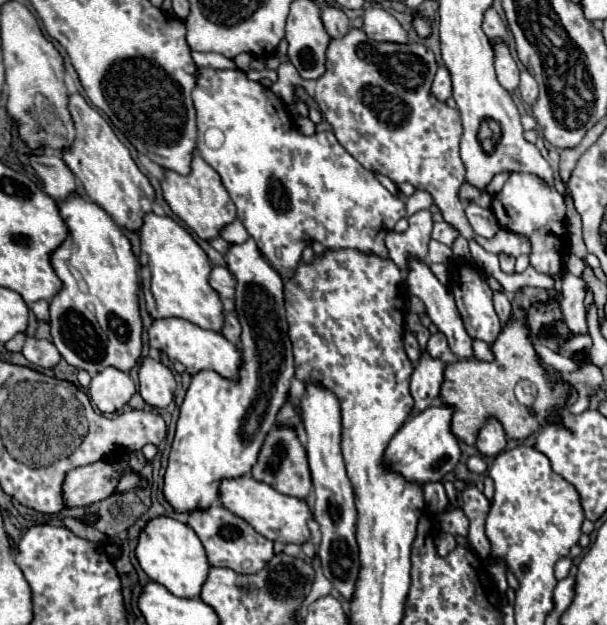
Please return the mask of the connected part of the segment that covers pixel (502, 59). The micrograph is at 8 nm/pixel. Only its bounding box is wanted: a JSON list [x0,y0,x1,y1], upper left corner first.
[493,39,519,91]

